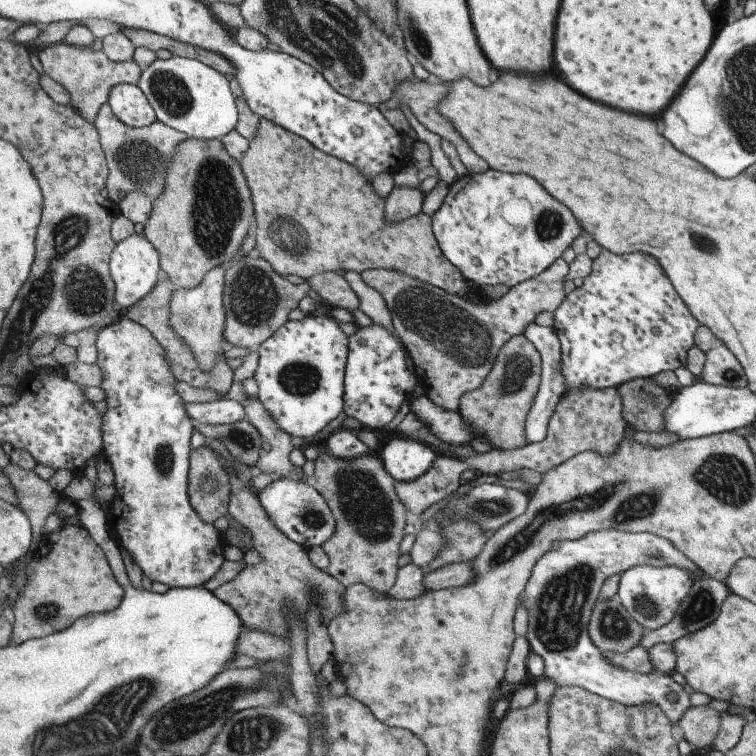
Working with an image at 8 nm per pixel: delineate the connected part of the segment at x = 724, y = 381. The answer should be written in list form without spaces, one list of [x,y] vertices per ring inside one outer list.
[[[719,344],[704,353],[705,361],[701,370],[700,381],[725,388],[745,388],[747,385],[739,362],[731,352]]]

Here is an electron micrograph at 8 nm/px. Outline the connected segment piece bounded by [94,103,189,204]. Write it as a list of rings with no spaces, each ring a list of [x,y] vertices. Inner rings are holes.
[[[108,103],[101,108],[94,124],[100,133],[101,145],[108,160],[110,174],[106,187],[111,191],[113,202],[118,204],[123,200],[123,192],[127,194],[134,190],[145,192],[153,203],[165,196],[173,154],[177,152],[177,146],[188,140],[189,136],[160,121],[143,128],[129,127],[115,116]]]

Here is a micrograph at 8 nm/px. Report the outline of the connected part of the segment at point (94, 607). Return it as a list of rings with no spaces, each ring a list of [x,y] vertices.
[[[64,524],[60,532],[48,534],[28,569],[29,580],[12,609],[15,645],[67,630],[89,614],[117,610],[125,597],[124,586],[117,581],[108,554],[81,524]]]

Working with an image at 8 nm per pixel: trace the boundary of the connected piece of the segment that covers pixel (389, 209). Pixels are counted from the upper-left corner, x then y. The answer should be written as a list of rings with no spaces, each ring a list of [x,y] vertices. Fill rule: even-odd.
[[[395,188],[386,200],[385,220],[403,222],[421,214],[426,196],[419,188]]]

